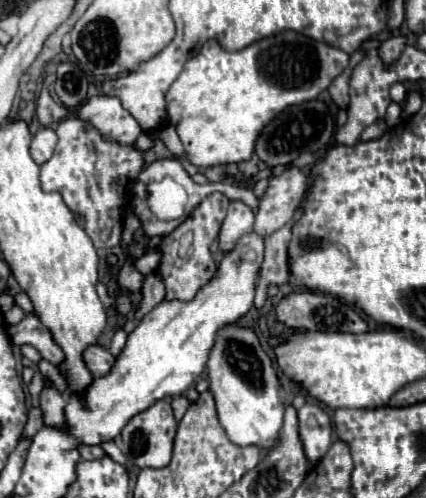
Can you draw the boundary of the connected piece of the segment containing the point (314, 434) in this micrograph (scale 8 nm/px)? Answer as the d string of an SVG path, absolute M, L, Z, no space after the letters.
M308 401L302 409L298 409L298 425L306 457L312 463L318 463L332 443L330 415L318 403Z

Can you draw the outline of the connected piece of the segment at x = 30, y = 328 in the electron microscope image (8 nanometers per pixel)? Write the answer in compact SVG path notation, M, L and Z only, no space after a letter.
M26 313L26 317L18 325L8 327L8 335L14 345L34 345L40 351L40 355L54 365L64 361L62 349L52 341L50 331L40 323L40 319L34 313Z

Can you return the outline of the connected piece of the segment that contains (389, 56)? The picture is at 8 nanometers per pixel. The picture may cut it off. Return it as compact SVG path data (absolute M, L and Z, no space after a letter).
M396 35L396 37L388 37L386 41L382 41L382 45L380 45L380 57L386 61L386 63L392 63L392 61L396 61L400 55L402 55L402 51L404 51L404 47L406 47L406 35Z

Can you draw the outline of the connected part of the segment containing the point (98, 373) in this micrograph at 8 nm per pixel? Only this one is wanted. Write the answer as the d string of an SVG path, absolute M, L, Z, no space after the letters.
M92 345L84 351L84 361L94 377L104 377L112 371L116 357L108 349L104 349L100 345Z

